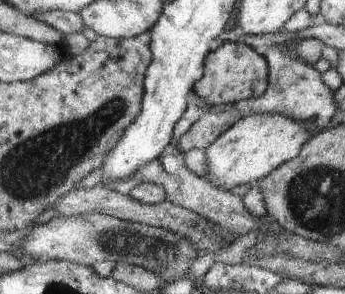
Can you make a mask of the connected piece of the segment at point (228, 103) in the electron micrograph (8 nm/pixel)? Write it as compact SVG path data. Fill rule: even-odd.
M226 42L209 56L205 65L205 79L198 81L195 92L212 107L235 108L237 103L262 97L269 91L269 60L248 45Z

